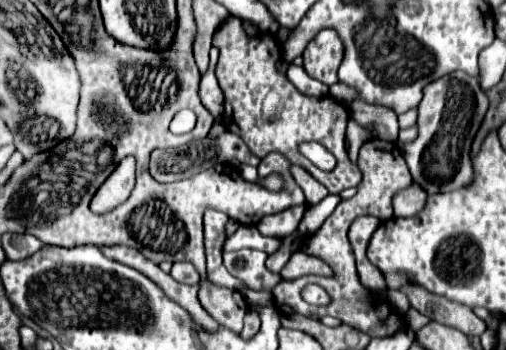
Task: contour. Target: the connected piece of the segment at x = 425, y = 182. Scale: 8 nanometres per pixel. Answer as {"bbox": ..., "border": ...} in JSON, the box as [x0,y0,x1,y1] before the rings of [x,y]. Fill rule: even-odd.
{"bbox":[402,71,488,195],"border":[[[454,71],[424,87],[424,97],[418,105],[418,137],[416,141],[402,145],[402,155],[408,163],[412,181],[418,183],[428,195],[470,185],[470,145],[486,115],[486,109],[488,99],[480,89],[478,79],[466,75],[464,71]]]}

